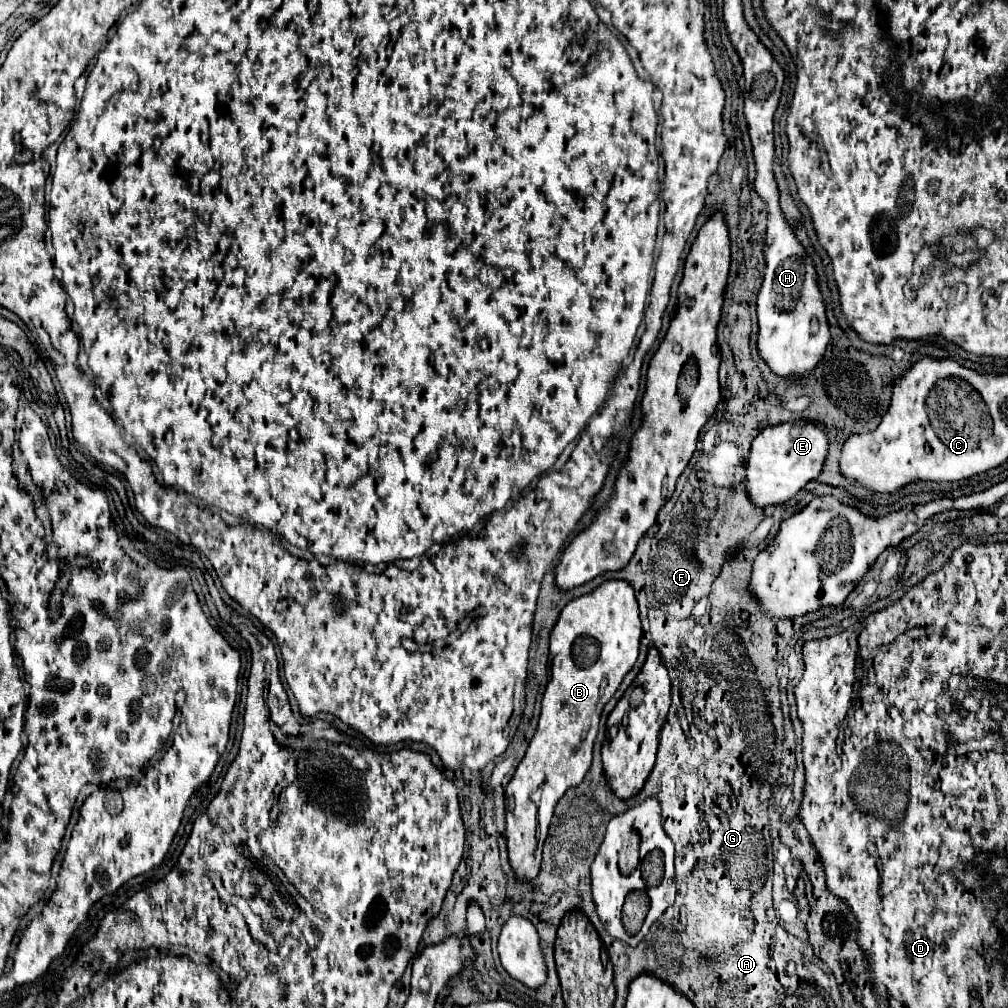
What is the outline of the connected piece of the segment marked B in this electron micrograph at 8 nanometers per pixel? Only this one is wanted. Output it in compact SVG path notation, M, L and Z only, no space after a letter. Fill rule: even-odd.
M603 581L593 593L587 593L587 595L581 595L569 601L557 625L553 627L551 647L549 647L551 649L549 683L547 683L547 689L541 701L541 717L539 717L537 733L529 741L525 757L521 759L515 775L505 787L505 839L507 839L507 855L509 855L511 869L515 873L515 879L527 879L527 881L535 879L539 873L539 863L541 863L541 859L535 859L533 855L537 849L537 839L535 839L537 805L529 799L529 793L543 785L543 801L541 801L539 811L543 813L543 837L545 837L557 801L563 797L563 793L569 787L579 785L591 767L593 741L595 741L597 727L599 727L599 715L605 703L611 699L611 695L621 685L623 677L633 669L637 655L639 655L639 639L641 639L639 607L637 607L635 591L627 581ZM603 681L607 681L605 691L601 691Z

